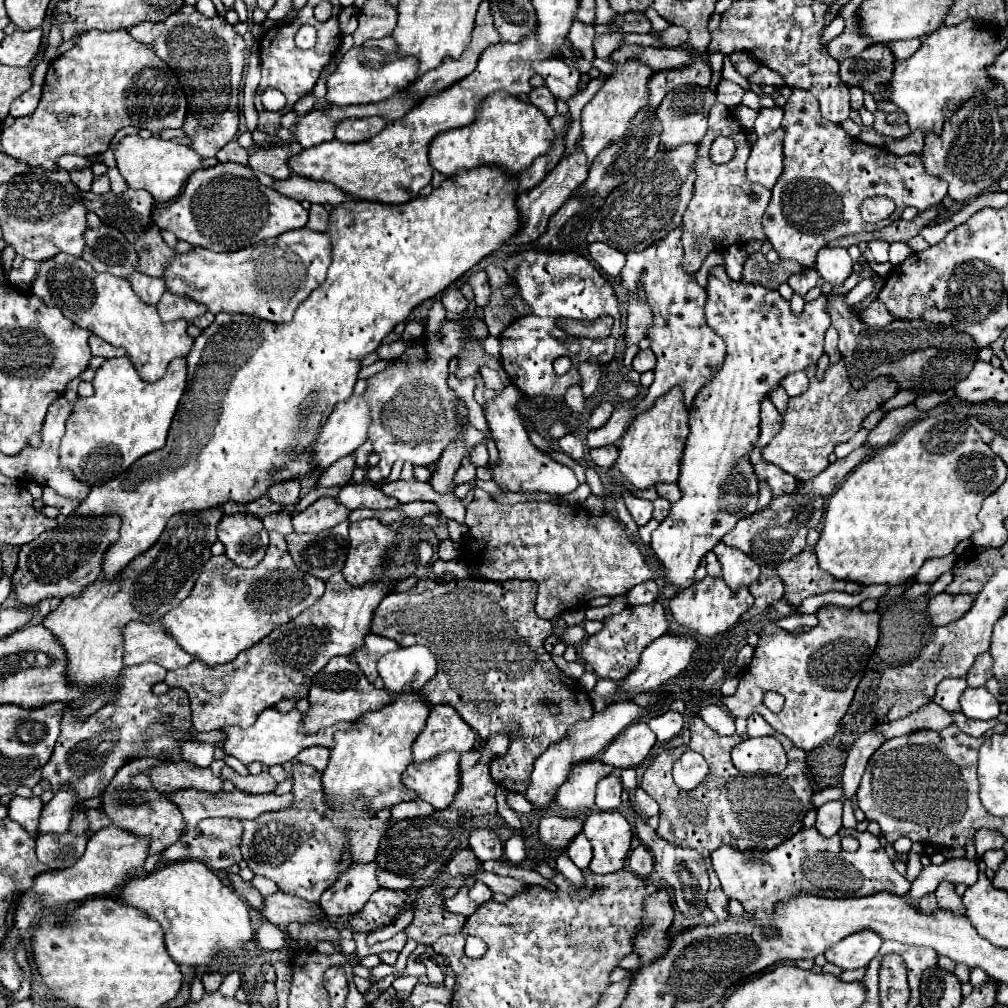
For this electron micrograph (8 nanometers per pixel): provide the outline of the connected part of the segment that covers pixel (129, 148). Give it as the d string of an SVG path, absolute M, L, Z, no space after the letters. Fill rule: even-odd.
M126 136L116 146L116 166L126 180L128 188L132 190L148 190L156 202L172 200L176 194L180 194L186 178L202 168L202 158L184 144L174 144L172 140L162 138L148 138L142 140L136 136Z

